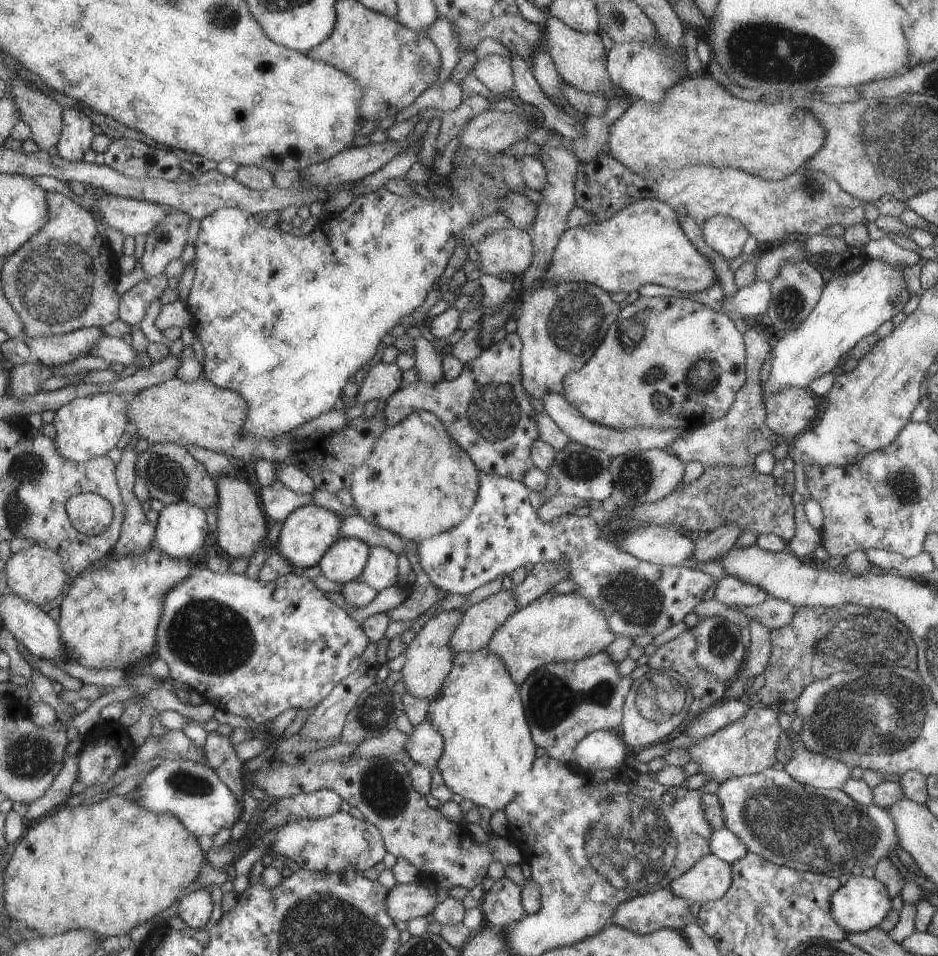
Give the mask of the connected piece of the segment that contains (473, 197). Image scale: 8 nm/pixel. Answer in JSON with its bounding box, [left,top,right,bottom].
[186,150,524,439]

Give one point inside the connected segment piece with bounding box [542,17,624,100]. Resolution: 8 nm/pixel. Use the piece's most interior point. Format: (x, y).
(578, 58)

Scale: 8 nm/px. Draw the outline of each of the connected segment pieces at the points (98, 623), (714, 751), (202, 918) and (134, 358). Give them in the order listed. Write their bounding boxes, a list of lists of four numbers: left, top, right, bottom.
[[60,547,203,670],[685,706,781,783],[177,889,213,930],[90,337,152,369]]

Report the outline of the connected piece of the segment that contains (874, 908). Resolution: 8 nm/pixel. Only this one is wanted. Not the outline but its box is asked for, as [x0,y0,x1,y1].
[831,876,891,934]

